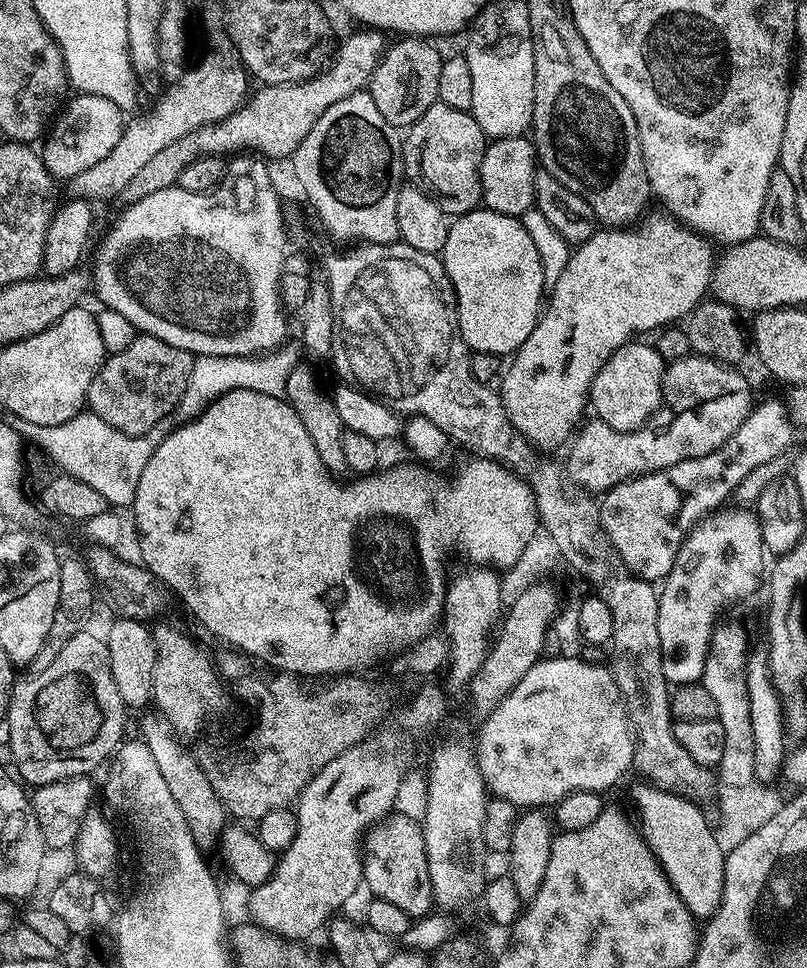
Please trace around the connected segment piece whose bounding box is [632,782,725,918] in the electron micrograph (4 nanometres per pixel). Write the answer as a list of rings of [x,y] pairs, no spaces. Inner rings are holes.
[[[640,782],[632,788],[632,800],[640,815],[638,831],[648,848],[656,856],[672,888],[682,898],[686,910],[693,918],[707,918],[716,912],[722,898],[724,885],[724,853],[718,850],[713,825],[700,813],[701,805],[686,796],[675,796]],[[701,916],[701,917],[700,917]]]

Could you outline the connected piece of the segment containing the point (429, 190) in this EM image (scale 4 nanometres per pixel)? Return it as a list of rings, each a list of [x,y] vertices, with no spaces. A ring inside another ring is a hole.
[[[439,102],[431,104],[426,114],[422,114],[422,118],[418,118],[418,122],[414,122],[407,129],[403,142],[404,174],[411,187],[422,190],[422,194],[438,202],[438,206],[442,206],[445,214],[453,218],[465,216],[467,212],[481,207],[480,167],[482,166],[482,154],[486,147],[486,135],[471,112],[454,110],[454,106],[446,106]]]

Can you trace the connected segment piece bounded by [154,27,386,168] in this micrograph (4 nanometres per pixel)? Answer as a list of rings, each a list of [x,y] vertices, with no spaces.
[[[365,27],[360,31],[364,32],[356,32],[341,42],[340,60],[334,61],[335,59],[333,59],[327,67],[309,76],[307,80],[257,87],[257,92],[255,89],[237,112],[230,114],[224,120],[219,120],[217,124],[208,124],[205,128],[199,128],[186,134],[186,138],[178,138],[178,142],[166,146],[159,154],[154,154],[154,158],[176,158],[174,164],[185,168],[200,156],[224,156],[229,154],[228,152],[238,154],[243,150],[259,150],[265,157],[291,157],[292,153],[298,150],[302,138],[306,138],[306,134],[310,134],[310,130],[314,130],[314,122],[318,122],[318,118],[322,118],[322,114],[326,114],[326,110],[330,110],[330,106],[334,106],[334,102],[342,102],[342,98],[350,98],[350,94],[363,92],[371,85],[374,70],[386,51],[385,33],[370,27]]]

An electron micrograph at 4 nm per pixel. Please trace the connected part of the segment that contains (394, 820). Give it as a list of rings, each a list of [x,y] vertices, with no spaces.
[[[389,815],[367,833],[362,850],[366,888],[377,900],[391,902],[410,918],[429,915],[433,911],[432,882],[426,862],[424,830],[408,816]]]

